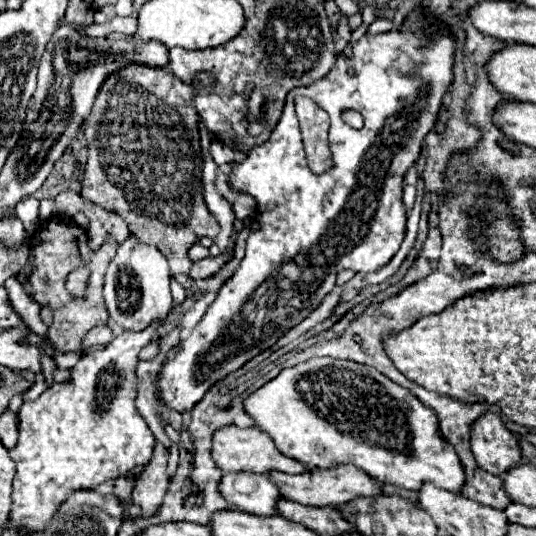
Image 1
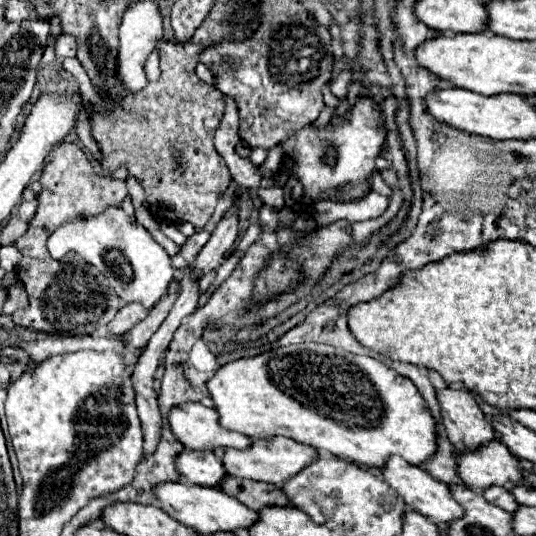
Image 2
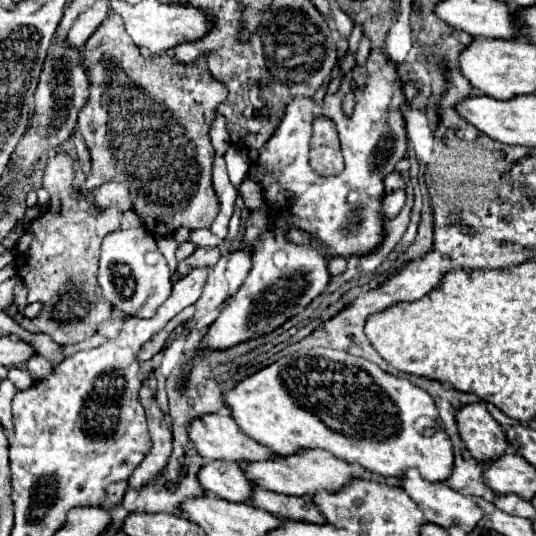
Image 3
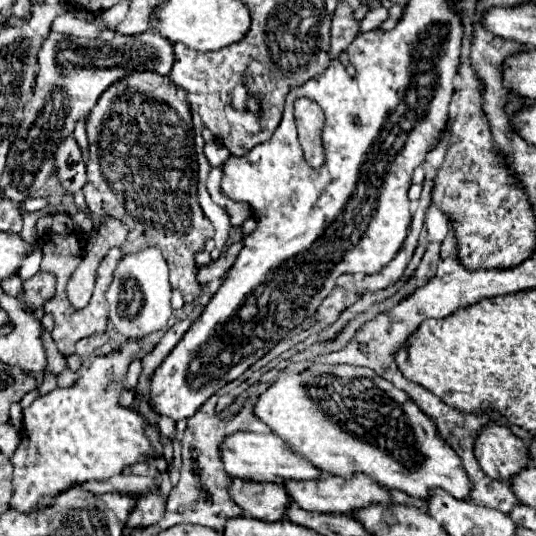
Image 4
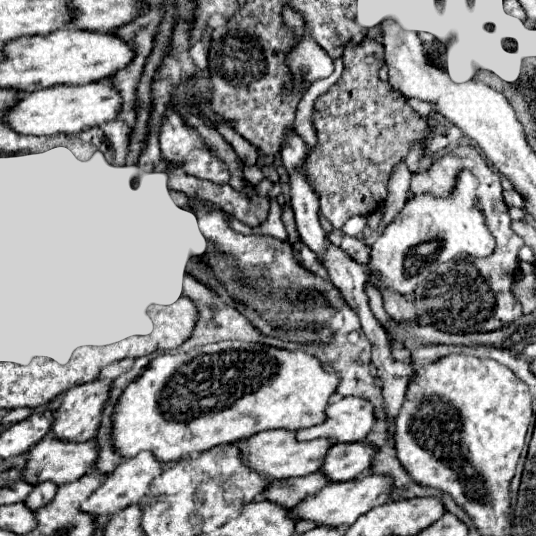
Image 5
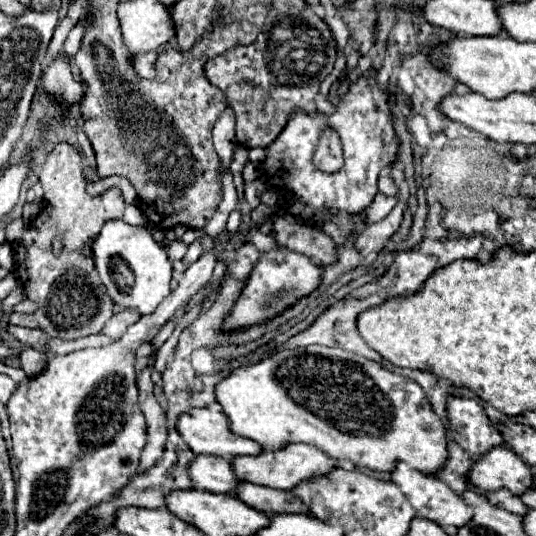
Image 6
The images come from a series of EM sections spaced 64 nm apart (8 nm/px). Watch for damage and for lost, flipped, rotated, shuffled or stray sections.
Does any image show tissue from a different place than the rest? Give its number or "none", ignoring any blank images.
none

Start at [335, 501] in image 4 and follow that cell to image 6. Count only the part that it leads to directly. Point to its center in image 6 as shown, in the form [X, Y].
[283, 469]

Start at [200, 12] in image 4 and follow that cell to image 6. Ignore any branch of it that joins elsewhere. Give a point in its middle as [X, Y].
[146, 25]

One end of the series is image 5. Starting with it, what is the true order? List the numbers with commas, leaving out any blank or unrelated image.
5, 2, 6, 3, 1, 4

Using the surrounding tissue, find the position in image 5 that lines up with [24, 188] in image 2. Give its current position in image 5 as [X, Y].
[511, 188]

